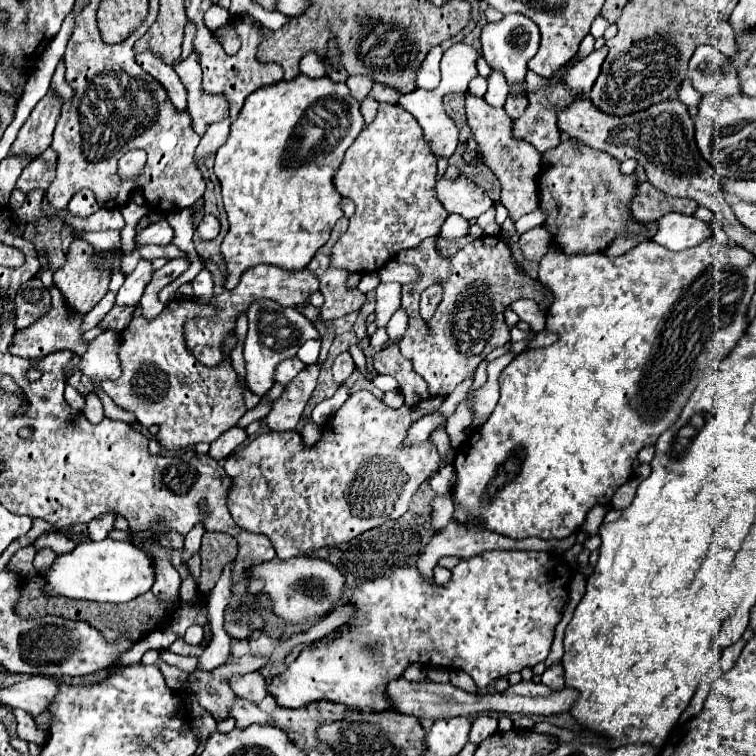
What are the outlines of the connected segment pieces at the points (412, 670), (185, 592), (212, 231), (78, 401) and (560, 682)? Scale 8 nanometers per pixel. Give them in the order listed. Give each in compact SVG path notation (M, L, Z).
M415 663L404 671L403 678L410 682L422 682L427 678L427 669L427 666Z
M190 573L186 579L182 579L180 599L182 599L182 603L192 603L194 601L194 595L196 595L196 583L194 583L192 573Z
M204 215L200 225L198 225L198 235L200 239L214 239L220 233L220 223L214 215Z
M66 385L64 401L66 401L72 409L76 409L76 411L82 411L82 409L84 409L84 399L82 399L82 395L78 395L78 393L74 391L72 385Z
M558 663L558 665L552 665L550 669L546 669L544 675L542 675L542 683L546 687L550 687L552 691L560 691L564 687L564 669L562 669L562 665Z

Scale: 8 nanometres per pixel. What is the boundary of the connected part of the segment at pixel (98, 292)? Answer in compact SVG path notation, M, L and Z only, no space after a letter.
M74 239L70 245L70 251L66 255L66 265L54 273L54 285L60 289L64 303L76 313L76 315L86 315L106 293L108 293L108 283L112 269L110 267L92 267L90 259L92 253L98 253L92 245L88 245L82 239Z

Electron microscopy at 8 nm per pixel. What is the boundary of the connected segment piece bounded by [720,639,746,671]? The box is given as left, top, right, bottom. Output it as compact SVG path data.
M740 639L740 641L736 641L732 647L728 647L724 653L722 653L722 659L720 659L720 665L722 665L722 669L724 671L728 671L730 667L732 667L732 663L738 659L738 655L740 655L740 651L742 651L742 647L746 645L746 641L744 639Z

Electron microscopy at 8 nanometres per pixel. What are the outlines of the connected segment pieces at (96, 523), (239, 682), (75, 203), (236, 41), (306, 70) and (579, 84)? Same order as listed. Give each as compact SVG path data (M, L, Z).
M104 513L104 515L96 517L96 519L92 519L92 521L88 523L90 539L92 539L92 541L100 541L100 539L104 539L104 537L108 535L108 531L112 529L114 519L116 519L114 513Z
M246 673L238 677L230 677L228 685L240 699L248 699L252 703L260 703L266 697L266 679L260 673Z
M88 189L78 191L78 193L72 197L70 205L68 205L68 211L70 211L72 215L78 215L78 217L88 217L88 215L96 213L98 209L100 209L100 207L98 207L92 191L88 191Z
M231 27L226 30L216 29L214 35L220 39L220 43L222 43L222 46L228 55L234 55L239 51L241 42L238 35Z
M314 52L304 56L300 62L300 71L310 78L321 78L326 76L326 68L323 59Z
M602 47L600 51L590 53L584 61L578 61L576 65L568 67L560 81L568 87L568 91L574 91L574 95L588 97L588 91L592 89L606 55L608 55L608 47Z

